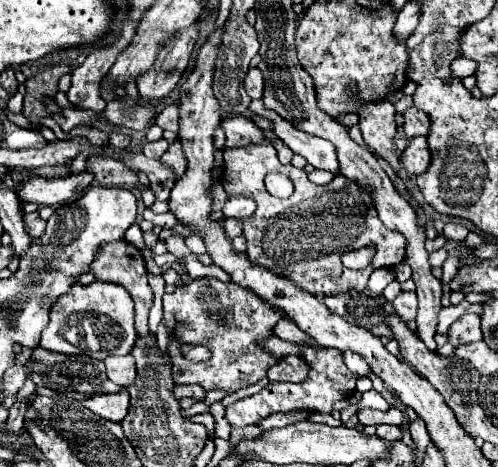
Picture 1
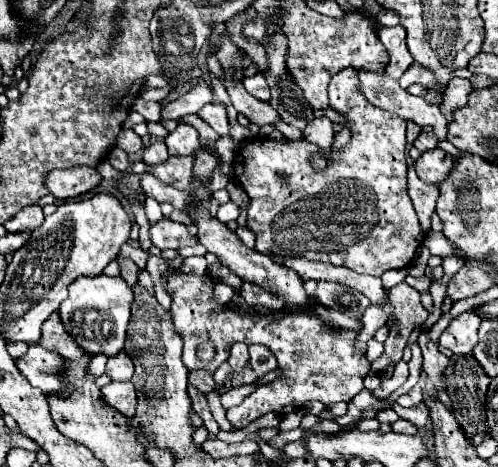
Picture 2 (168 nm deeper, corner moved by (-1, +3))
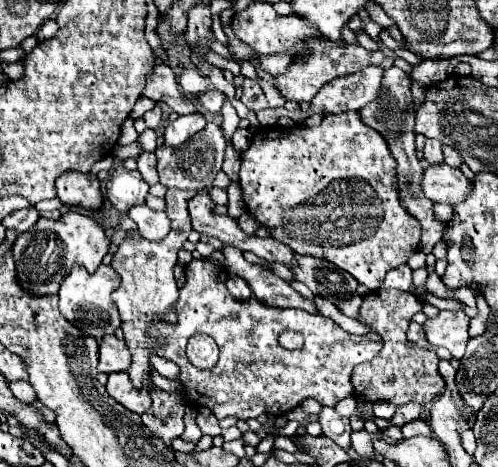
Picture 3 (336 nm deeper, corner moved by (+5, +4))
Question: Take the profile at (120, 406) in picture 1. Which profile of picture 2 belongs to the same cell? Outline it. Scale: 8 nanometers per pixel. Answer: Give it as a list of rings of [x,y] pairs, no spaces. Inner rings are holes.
[[[109,382],[107,386],[101,388],[103,400],[123,412],[125,416],[135,416],[135,400],[137,400],[137,390],[131,382]]]

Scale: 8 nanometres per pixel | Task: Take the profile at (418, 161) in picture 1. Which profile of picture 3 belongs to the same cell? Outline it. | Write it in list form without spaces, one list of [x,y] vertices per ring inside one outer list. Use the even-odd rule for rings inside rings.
[[[437,163],[429,165],[423,171],[421,189],[431,201],[453,205],[465,199],[465,195],[471,191],[471,183],[461,173],[461,169],[451,167],[447,163]]]

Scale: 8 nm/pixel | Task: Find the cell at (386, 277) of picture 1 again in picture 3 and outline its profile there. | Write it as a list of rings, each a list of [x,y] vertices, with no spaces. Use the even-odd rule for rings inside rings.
[[[401,265],[397,269],[391,269],[385,275],[385,281],[381,285],[383,289],[399,289],[399,291],[409,291],[411,287],[411,267],[409,265]]]

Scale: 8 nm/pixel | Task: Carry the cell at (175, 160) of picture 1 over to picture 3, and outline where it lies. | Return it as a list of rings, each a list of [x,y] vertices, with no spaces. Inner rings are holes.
[[[201,113],[197,115],[185,115],[185,117],[177,117],[173,123],[169,123],[163,131],[165,137],[165,147],[179,147],[183,145],[189,137],[193,137],[195,133],[199,133],[205,127],[205,117]]]

